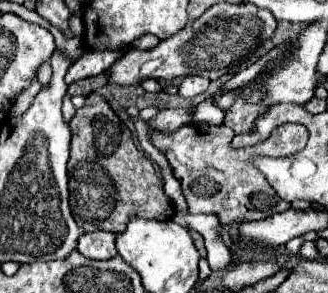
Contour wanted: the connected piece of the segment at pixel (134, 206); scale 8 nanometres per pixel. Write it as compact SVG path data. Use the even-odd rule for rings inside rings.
M89 94L85 106L77 110L71 128L71 158L67 164L69 172L69 192L71 192L71 210L77 224L83 232L125 230L131 216L169 220L173 216L173 202L163 192L163 182L159 180L149 158L137 150L131 130L119 120L109 102L101 94ZM119 138L119 142L115 142ZM105 170L113 180L117 190L115 204L105 210Z

